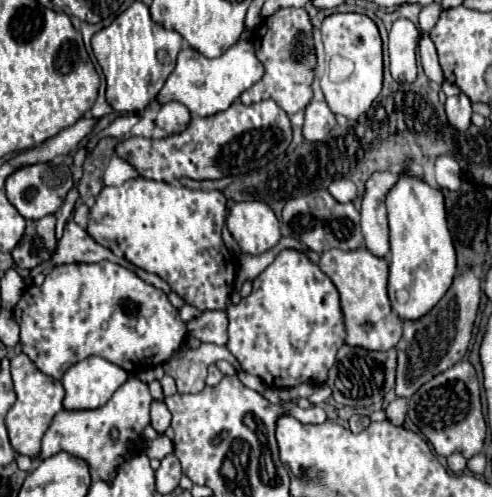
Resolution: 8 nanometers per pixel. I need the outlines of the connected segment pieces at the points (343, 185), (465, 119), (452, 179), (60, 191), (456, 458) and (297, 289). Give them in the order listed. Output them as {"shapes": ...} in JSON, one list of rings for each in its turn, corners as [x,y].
{"shapes":[[[[340,178],[340,180],[334,180],[330,186],[328,186],[330,194],[338,200],[338,202],[350,202],[356,198],[358,190],[356,190],[356,184],[348,178]]],[[[466,94],[450,96],[444,104],[444,110],[446,110],[446,116],[448,116],[448,124],[452,128],[456,128],[458,132],[466,132],[472,126],[472,122],[470,122],[472,106],[470,106],[470,100],[468,100]]],[[[440,156],[436,160],[436,182],[440,188],[458,190],[460,188],[460,166],[450,156]]],[[[46,162],[46,164],[32,164],[26,168],[16,170],[6,180],[6,196],[12,202],[12,206],[26,218],[26,220],[40,220],[48,214],[56,214],[60,206],[64,204],[66,192],[70,192],[74,186],[72,170],[70,166],[62,162]]],[[[452,454],[448,456],[448,468],[454,472],[454,474],[462,474],[466,470],[466,458],[462,454]]],[[[292,248],[282,250],[276,260],[252,282],[250,296],[228,308],[228,320],[230,340],[226,348],[236,356],[244,372],[262,378],[262,382],[270,388],[324,384],[328,380],[328,370],[336,362],[336,352],[344,344],[346,336],[336,286],[328,280],[328,276],[324,276],[324,272],[320,272],[318,264],[314,264],[304,252]]]]}

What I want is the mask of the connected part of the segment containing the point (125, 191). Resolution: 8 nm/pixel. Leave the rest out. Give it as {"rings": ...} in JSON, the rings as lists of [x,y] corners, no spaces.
{"rings":[[[136,178],[124,182],[118,188],[114,186],[102,188],[102,192],[96,198],[96,204],[90,208],[86,230],[98,244],[110,248],[116,256],[126,258],[136,268],[158,274],[188,304],[206,312],[206,310],[226,308],[230,292],[234,288],[236,264],[232,254],[222,242],[224,222],[226,222],[226,198],[220,190],[212,190],[212,192],[190,190],[180,184]]]}

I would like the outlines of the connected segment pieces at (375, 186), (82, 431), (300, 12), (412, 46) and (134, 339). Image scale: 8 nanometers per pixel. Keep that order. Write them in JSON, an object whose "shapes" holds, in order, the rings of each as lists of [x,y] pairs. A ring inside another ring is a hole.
{"shapes":[[[[404,160],[404,168],[400,172],[376,170],[366,180],[366,192],[362,198],[362,234],[366,240],[366,248],[376,256],[386,256],[390,250],[388,244],[388,218],[386,218],[386,194],[396,184],[398,178],[412,176],[424,180],[424,174],[412,170],[412,160]]],[[[132,376],[126,384],[122,384],[114,392],[114,396],[106,402],[106,406],[98,410],[60,410],[54,416],[50,430],[46,430],[42,438],[40,458],[48,458],[64,450],[88,462],[92,480],[110,480],[120,462],[132,458],[134,456],[132,452],[142,450],[144,446],[142,430],[150,424],[150,404],[152,404],[152,398],[150,398],[148,386]],[[112,428],[118,428],[120,432],[118,440],[110,440]],[[132,440],[136,448],[130,448]]],[[[280,8],[280,12],[274,12],[272,16],[264,18],[264,24],[260,30],[256,30],[254,46],[256,56],[264,64],[266,74],[260,82],[256,82],[252,88],[248,88],[240,100],[244,104],[254,104],[260,100],[274,100],[286,114],[296,114],[308,106],[312,100],[312,82],[316,74],[316,50],[314,50],[314,38],[312,38],[312,22],[304,8]],[[302,34],[304,34],[304,56],[294,54],[296,48],[302,46]]],[[[396,20],[388,34],[388,52],[390,52],[390,74],[400,84],[412,84],[418,78],[416,64],[416,42],[418,30],[410,20]]],[[[108,260],[56,266],[42,286],[24,292],[16,306],[18,314],[22,350],[48,376],[64,376],[72,364],[88,356],[102,356],[138,374],[180,354],[188,334],[186,322],[160,288]]]]}

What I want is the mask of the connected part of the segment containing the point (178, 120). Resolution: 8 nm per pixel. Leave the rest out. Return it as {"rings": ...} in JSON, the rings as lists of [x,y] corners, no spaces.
{"rings":[[[180,102],[162,104],[156,116],[156,126],[166,130],[168,134],[180,134],[184,132],[184,128],[188,128],[188,124],[190,124],[190,112]]]}

